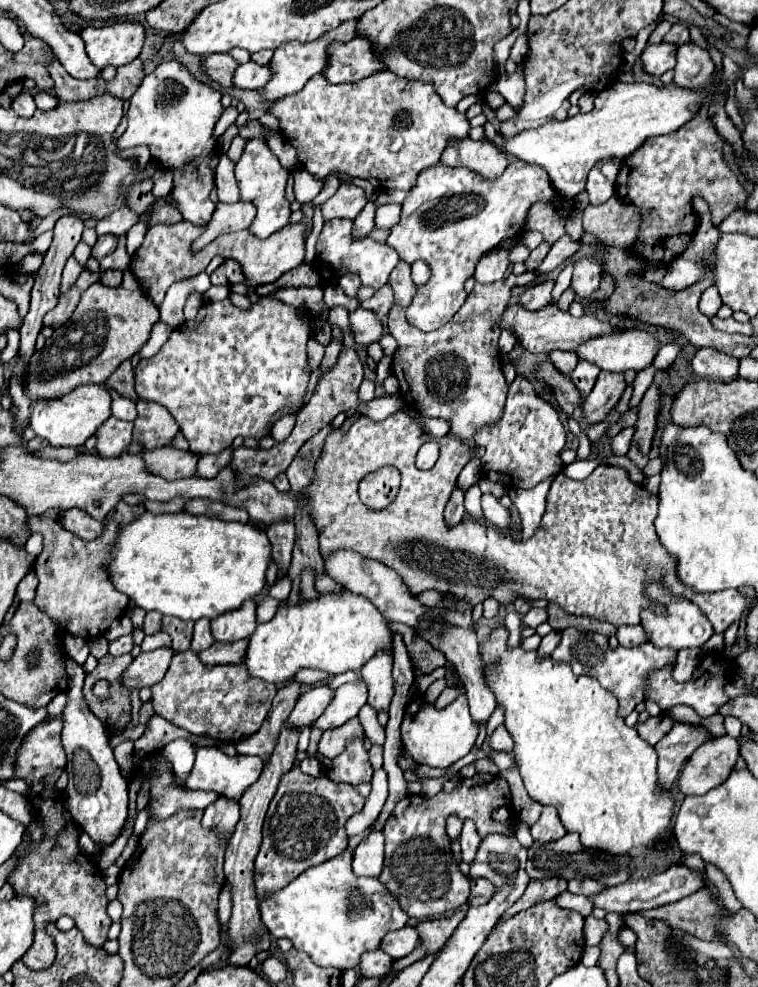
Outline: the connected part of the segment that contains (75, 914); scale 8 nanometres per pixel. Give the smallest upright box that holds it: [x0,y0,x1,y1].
[8,718,112,970]

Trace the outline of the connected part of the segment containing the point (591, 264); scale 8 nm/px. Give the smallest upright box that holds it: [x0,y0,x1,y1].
[570,258,602,298]

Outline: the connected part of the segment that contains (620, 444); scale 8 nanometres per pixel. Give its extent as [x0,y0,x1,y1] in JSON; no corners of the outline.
[610,428,632,454]

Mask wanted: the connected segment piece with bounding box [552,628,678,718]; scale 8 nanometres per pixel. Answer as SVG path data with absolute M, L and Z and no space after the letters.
M568 628L560 634L562 634L562 640L556 646L556 650L552 652L552 658L556 662L568 662L576 674L592 676L602 684L602 688L614 692L620 702L622 718L626 718L636 708L636 704L644 702L642 694L644 694L644 682L646 682L648 672L652 668L662 668L666 664L676 662L676 654L678 654L678 650L674 650L674 648L656 648L652 642L642 644L640 648L616 646L612 650L608 646L608 638L604 634L584 630L584 628Z

